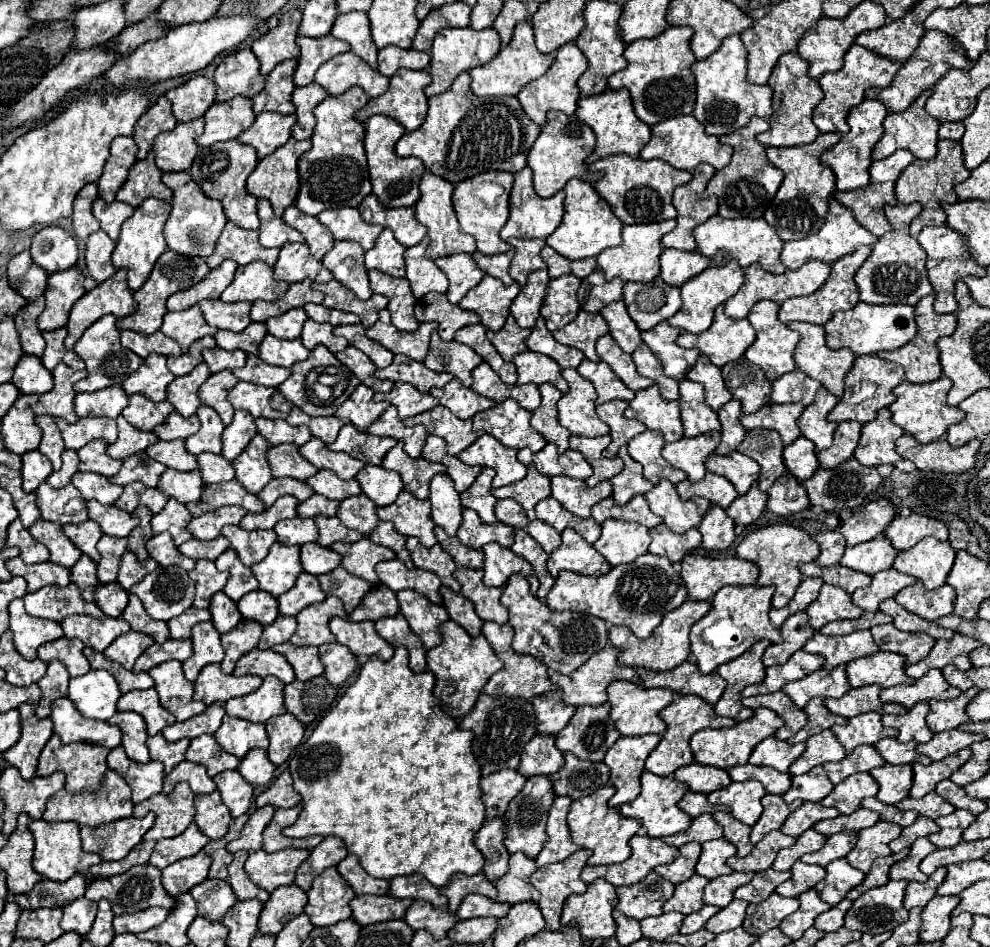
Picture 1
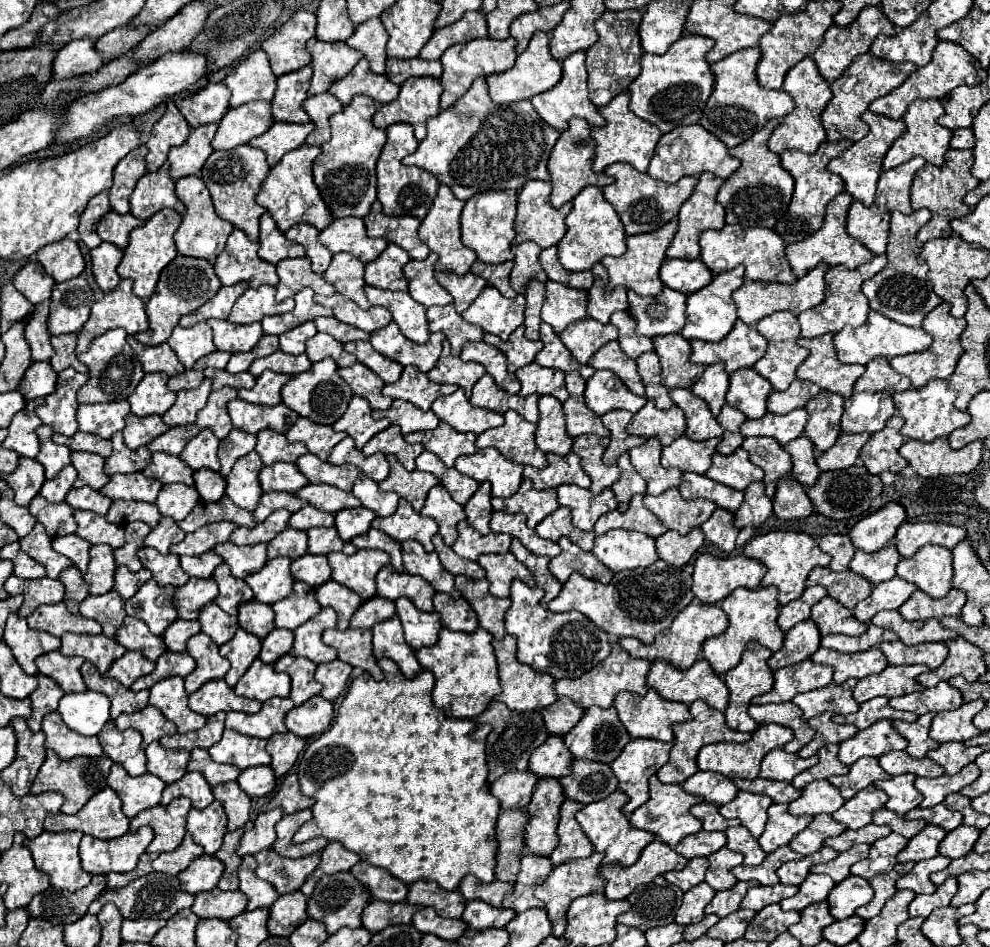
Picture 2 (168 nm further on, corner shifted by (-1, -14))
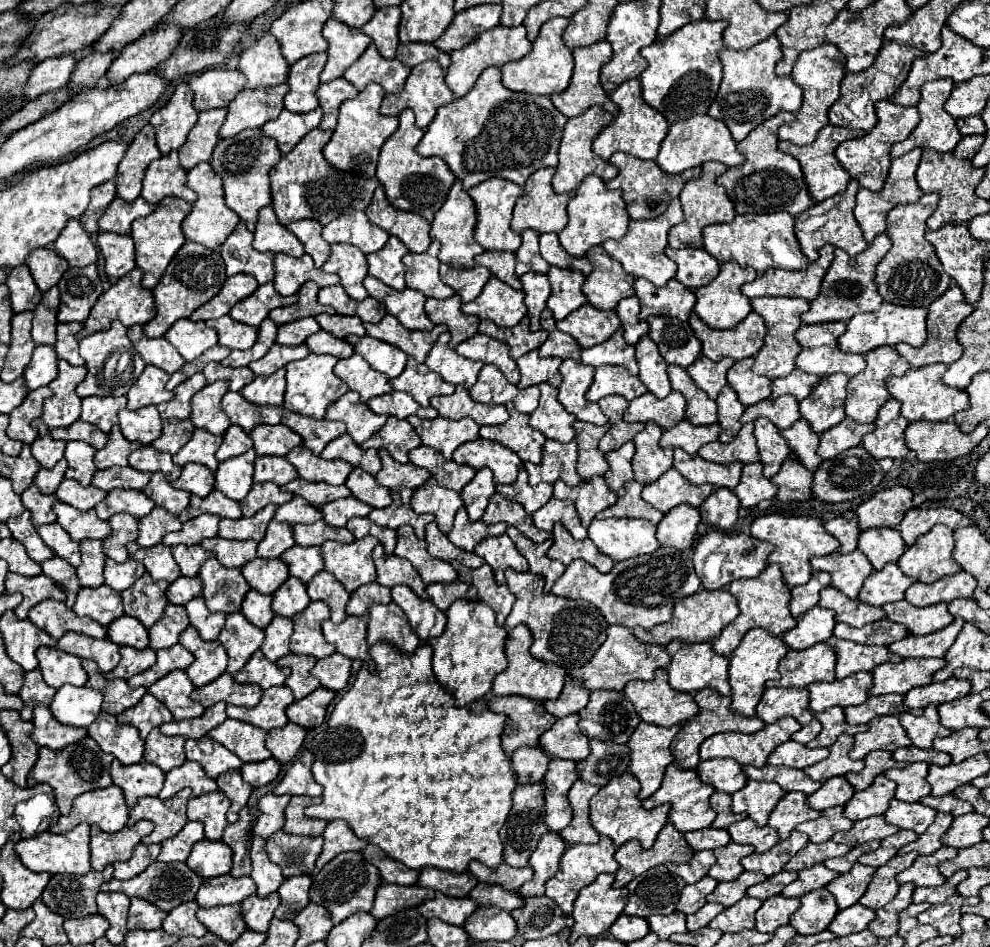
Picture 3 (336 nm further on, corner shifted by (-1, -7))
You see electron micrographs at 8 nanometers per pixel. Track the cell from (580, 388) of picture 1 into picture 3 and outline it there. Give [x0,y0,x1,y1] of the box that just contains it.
[558,359,608,425]

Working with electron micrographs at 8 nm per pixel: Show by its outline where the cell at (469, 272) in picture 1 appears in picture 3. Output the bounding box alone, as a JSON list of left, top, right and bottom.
[440,265,492,303]

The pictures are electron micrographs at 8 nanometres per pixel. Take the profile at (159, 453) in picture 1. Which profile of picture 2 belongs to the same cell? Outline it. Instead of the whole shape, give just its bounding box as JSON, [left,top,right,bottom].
[144,452,194,486]

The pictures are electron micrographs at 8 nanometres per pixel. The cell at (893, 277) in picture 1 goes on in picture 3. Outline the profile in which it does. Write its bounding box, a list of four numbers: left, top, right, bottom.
[876,193,952,307]

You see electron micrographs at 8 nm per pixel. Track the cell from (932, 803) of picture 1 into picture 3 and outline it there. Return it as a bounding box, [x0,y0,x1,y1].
[920,793,974,817]

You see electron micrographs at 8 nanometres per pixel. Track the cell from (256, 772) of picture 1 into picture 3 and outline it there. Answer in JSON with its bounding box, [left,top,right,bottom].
[240,757,282,787]

